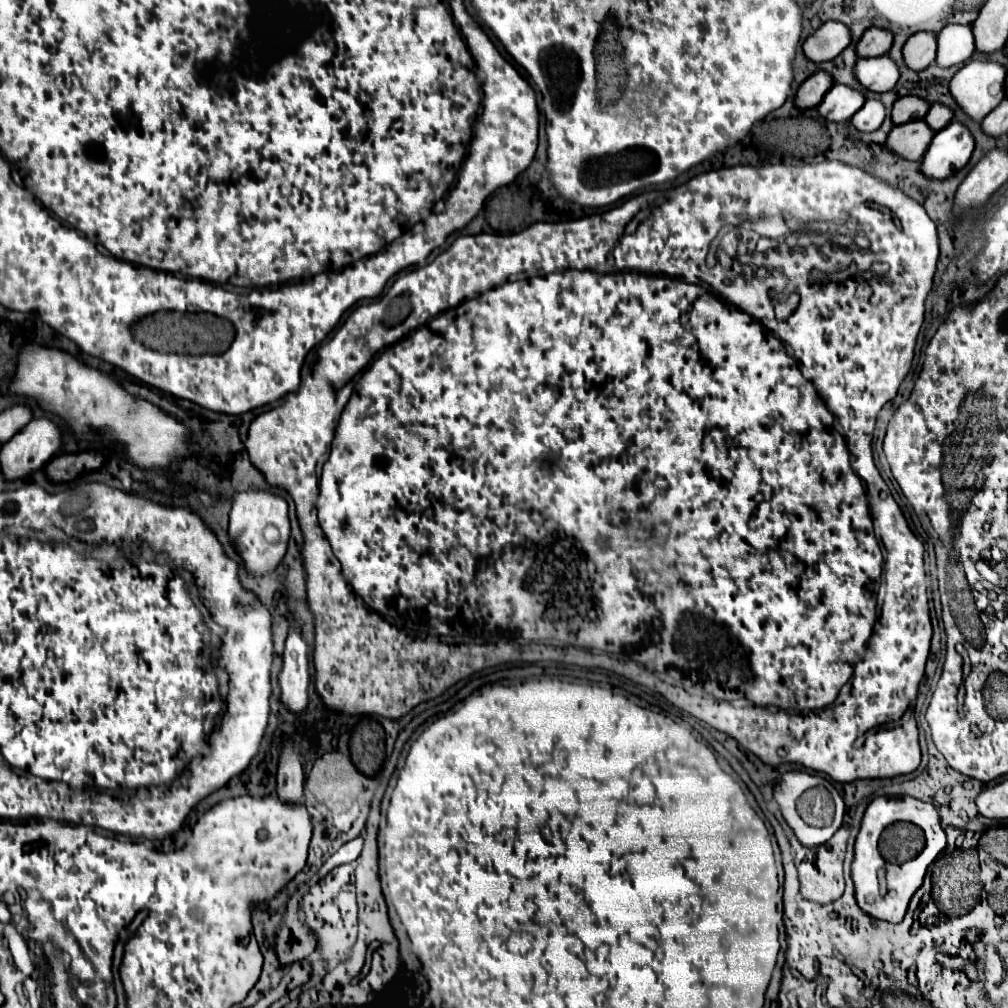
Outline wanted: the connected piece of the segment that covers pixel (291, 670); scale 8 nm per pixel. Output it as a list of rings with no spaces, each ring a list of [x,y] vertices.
[[[294,625],[284,651],[284,667],[280,673],[280,687],[282,687],[282,703],[290,709],[300,713],[308,703],[308,645],[302,637],[302,627]]]

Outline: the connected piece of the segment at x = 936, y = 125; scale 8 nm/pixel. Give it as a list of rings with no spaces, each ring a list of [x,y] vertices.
[[[932,103],[930,111],[928,111],[928,115],[926,115],[926,123],[932,125],[934,131],[940,131],[940,129],[944,129],[944,127],[952,121],[952,115],[954,115],[954,113],[952,113],[950,107],[946,107],[946,105],[942,105],[942,103]]]

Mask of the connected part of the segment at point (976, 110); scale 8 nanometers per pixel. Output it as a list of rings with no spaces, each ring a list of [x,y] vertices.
[[[992,59],[968,61],[950,81],[956,103],[972,117],[984,119],[1004,97],[1006,69]]]

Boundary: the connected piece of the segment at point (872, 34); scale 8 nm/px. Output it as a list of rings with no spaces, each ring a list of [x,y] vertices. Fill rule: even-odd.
[[[880,27],[866,29],[860,43],[856,45],[858,57],[878,57],[888,53],[892,47],[892,39],[894,37],[892,33],[888,33],[888,29],[880,29]]]

